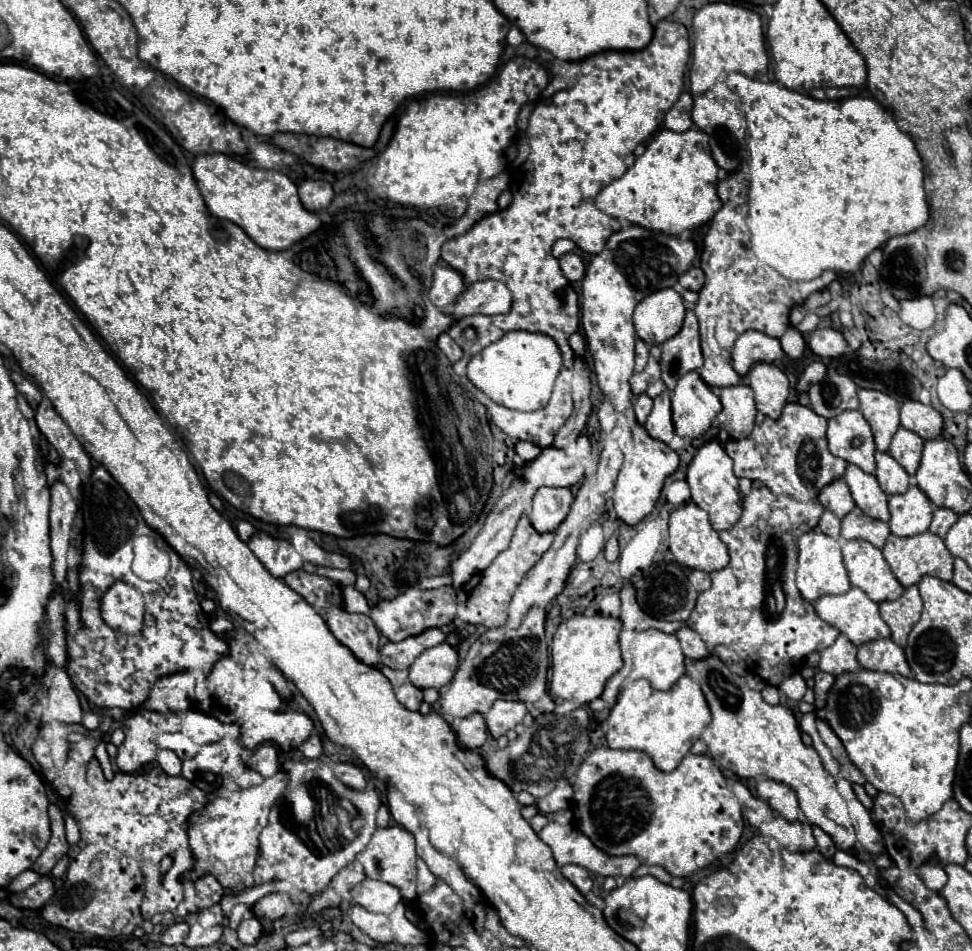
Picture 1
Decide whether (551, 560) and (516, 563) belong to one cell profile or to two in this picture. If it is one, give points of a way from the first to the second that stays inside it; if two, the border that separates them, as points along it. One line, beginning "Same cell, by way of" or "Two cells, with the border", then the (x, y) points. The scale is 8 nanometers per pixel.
Two cells, with the border (508, 617), (508, 609), (510, 608), (514, 591), (526, 578), (530, 569), (534, 568), (534, 565), (538, 563), (540, 557), (550, 549), (555, 532)

